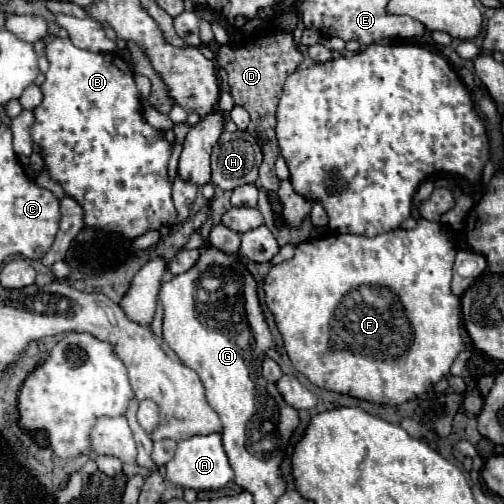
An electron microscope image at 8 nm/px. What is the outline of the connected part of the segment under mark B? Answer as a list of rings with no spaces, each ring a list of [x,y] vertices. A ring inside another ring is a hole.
[[[68,37],[52,39],[46,45],[46,57],[50,61],[50,69],[44,85],[40,87],[44,99],[34,109],[36,123],[32,127],[32,139],[42,149],[48,175],[84,209],[84,225],[102,229],[104,233],[112,233],[124,241],[132,241],[160,227],[176,225],[178,213],[172,203],[172,183],[168,179],[172,145],[160,131],[148,125],[140,113],[140,95],[134,83],[132,67],[118,55],[80,49],[72,45]]]

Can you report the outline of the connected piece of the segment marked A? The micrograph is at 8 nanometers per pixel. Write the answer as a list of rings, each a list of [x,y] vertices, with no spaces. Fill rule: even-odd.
[[[208,433],[208,435],[192,435],[190,439],[178,441],[176,455],[166,465],[166,479],[182,489],[222,489],[232,481],[234,471],[228,463],[228,457],[222,447],[220,433]]]

